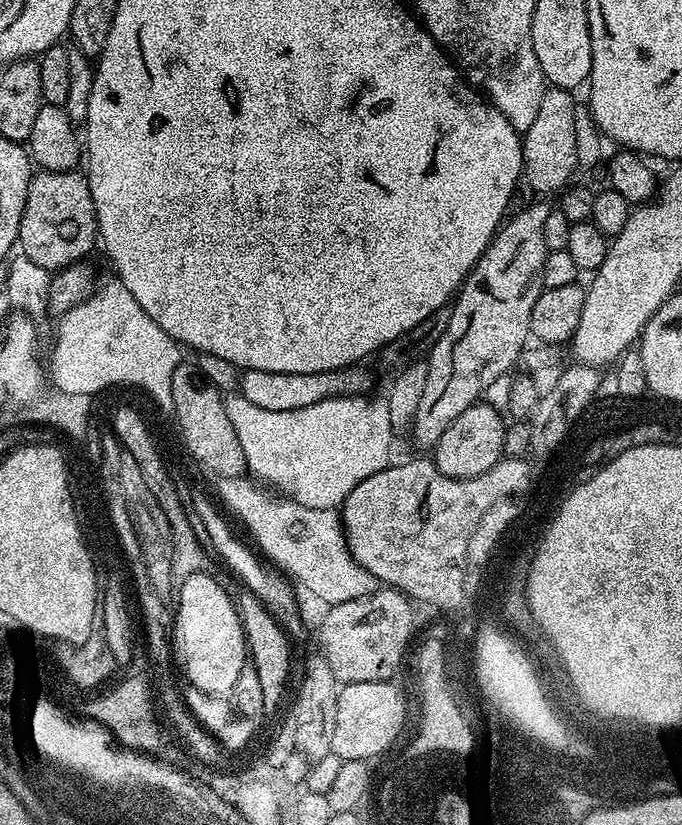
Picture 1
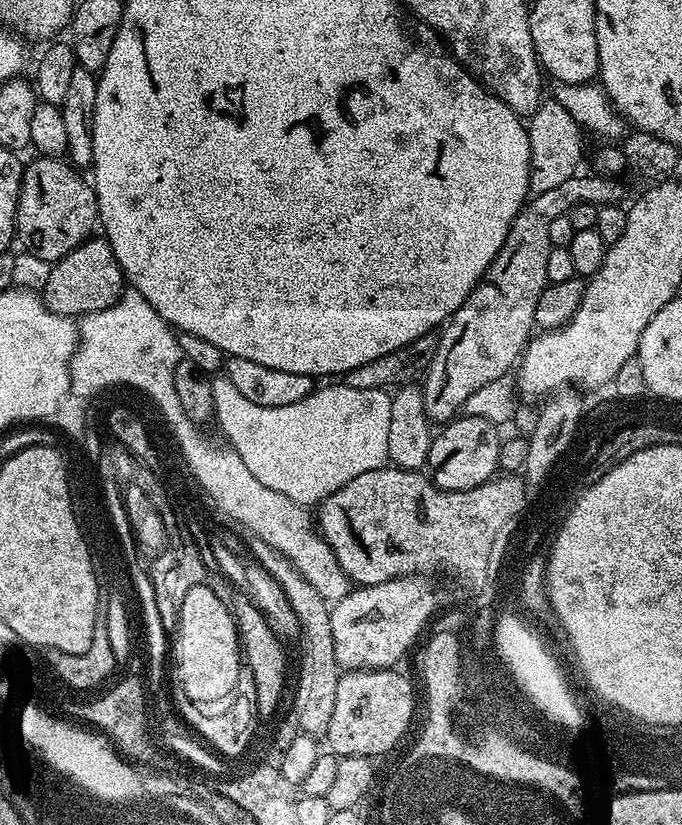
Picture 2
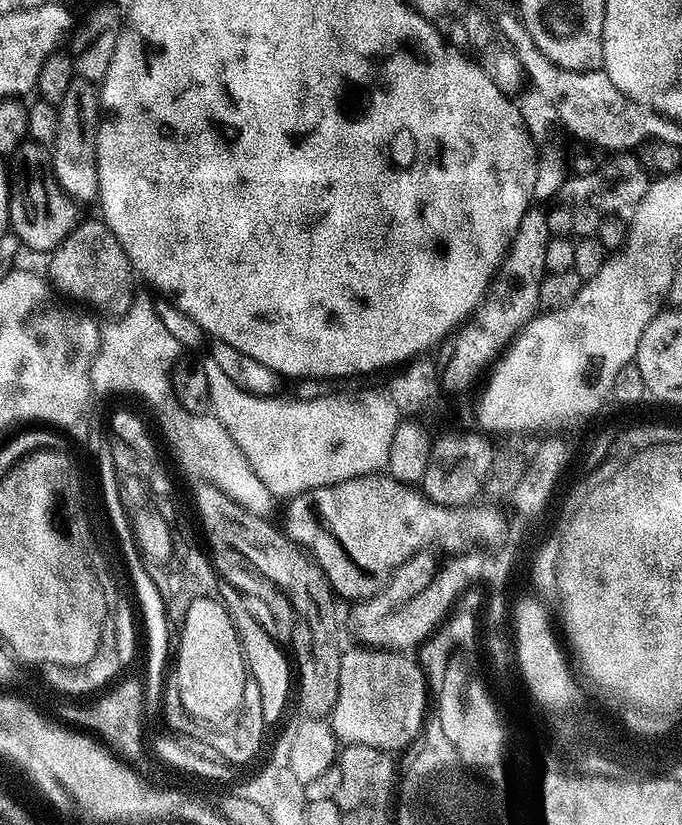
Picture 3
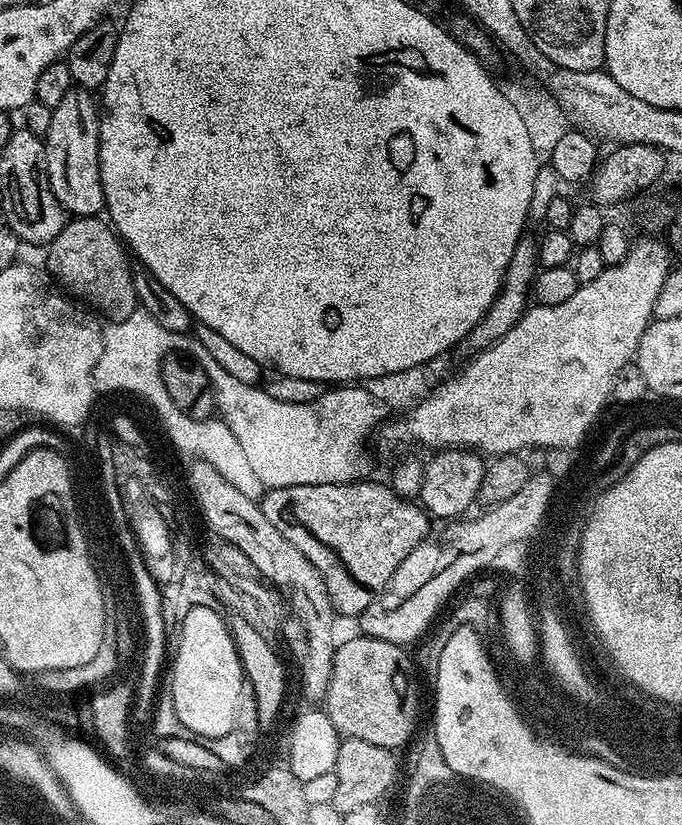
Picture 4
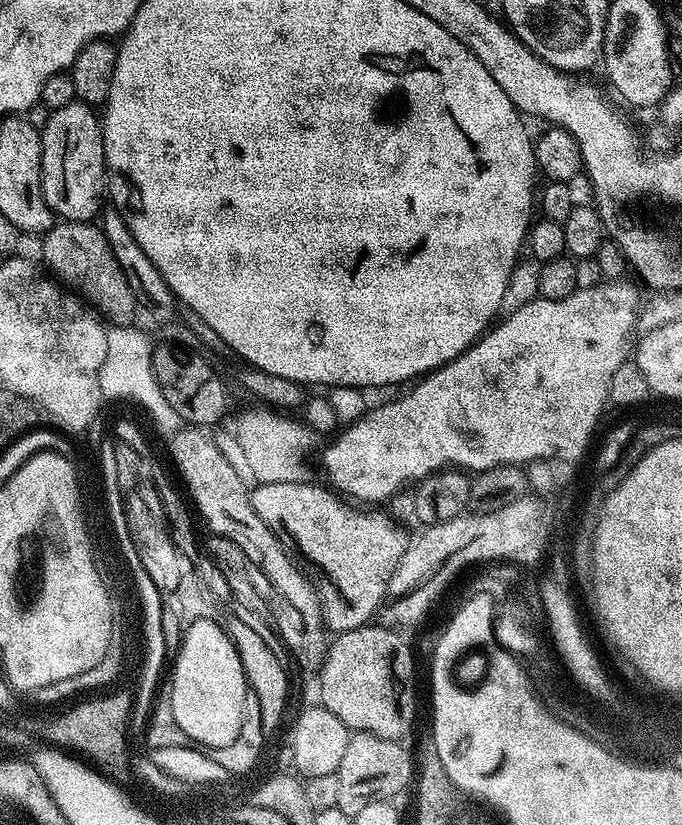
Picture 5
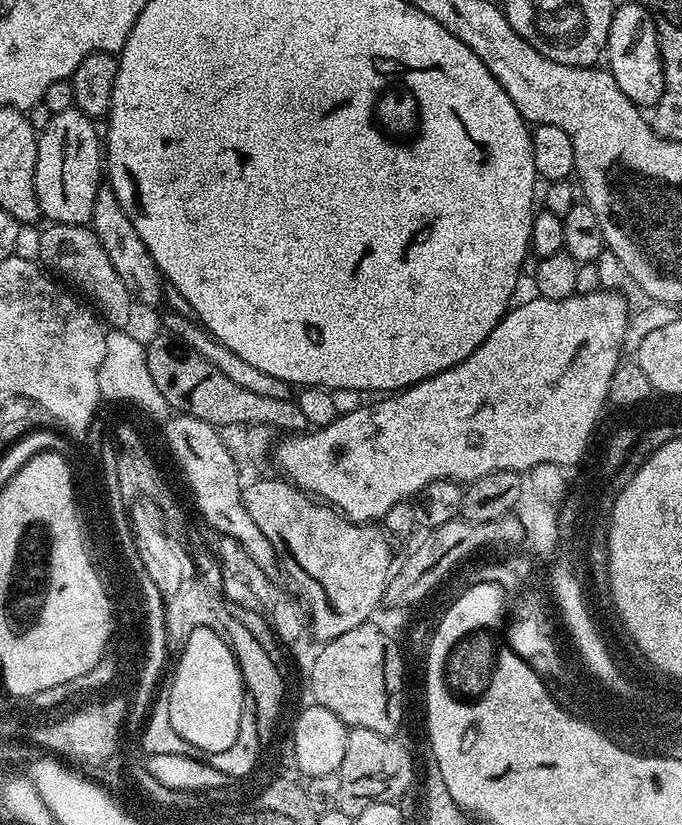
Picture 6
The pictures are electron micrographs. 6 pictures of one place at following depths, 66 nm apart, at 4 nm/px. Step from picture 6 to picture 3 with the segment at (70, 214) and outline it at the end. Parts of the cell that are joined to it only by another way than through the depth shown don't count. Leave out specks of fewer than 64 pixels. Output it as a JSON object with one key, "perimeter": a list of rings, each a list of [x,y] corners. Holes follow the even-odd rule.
{"perimeter":[[[74,76],[62,102],[57,105],[59,114],[58,134],[52,143],[52,167],[56,180],[72,199],[92,201],[99,195],[97,190],[96,136],[102,116],[99,89],[88,79]]]}

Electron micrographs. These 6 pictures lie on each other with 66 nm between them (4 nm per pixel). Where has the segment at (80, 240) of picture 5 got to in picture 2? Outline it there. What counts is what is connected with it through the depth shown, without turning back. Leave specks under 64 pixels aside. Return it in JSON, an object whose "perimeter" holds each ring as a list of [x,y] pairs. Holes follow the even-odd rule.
{"perimeter":[[[92,236],[52,264],[40,297],[52,313],[76,318],[87,312],[109,308],[123,292],[125,282],[108,241],[100,236]]]}

